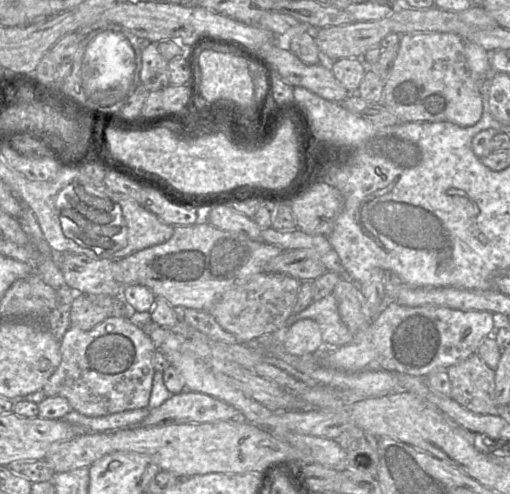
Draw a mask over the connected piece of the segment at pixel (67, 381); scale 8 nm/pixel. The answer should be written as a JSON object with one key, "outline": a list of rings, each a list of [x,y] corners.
{"outline":[[[108,317],[89,331],[71,326],[60,339],[60,350],[61,363],[41,391],[45,398],[64,397],[72,411],[87,417],[106,416],[148,406],[156,372],[153,358],[157,348],[136,321],[124,317]]]}

